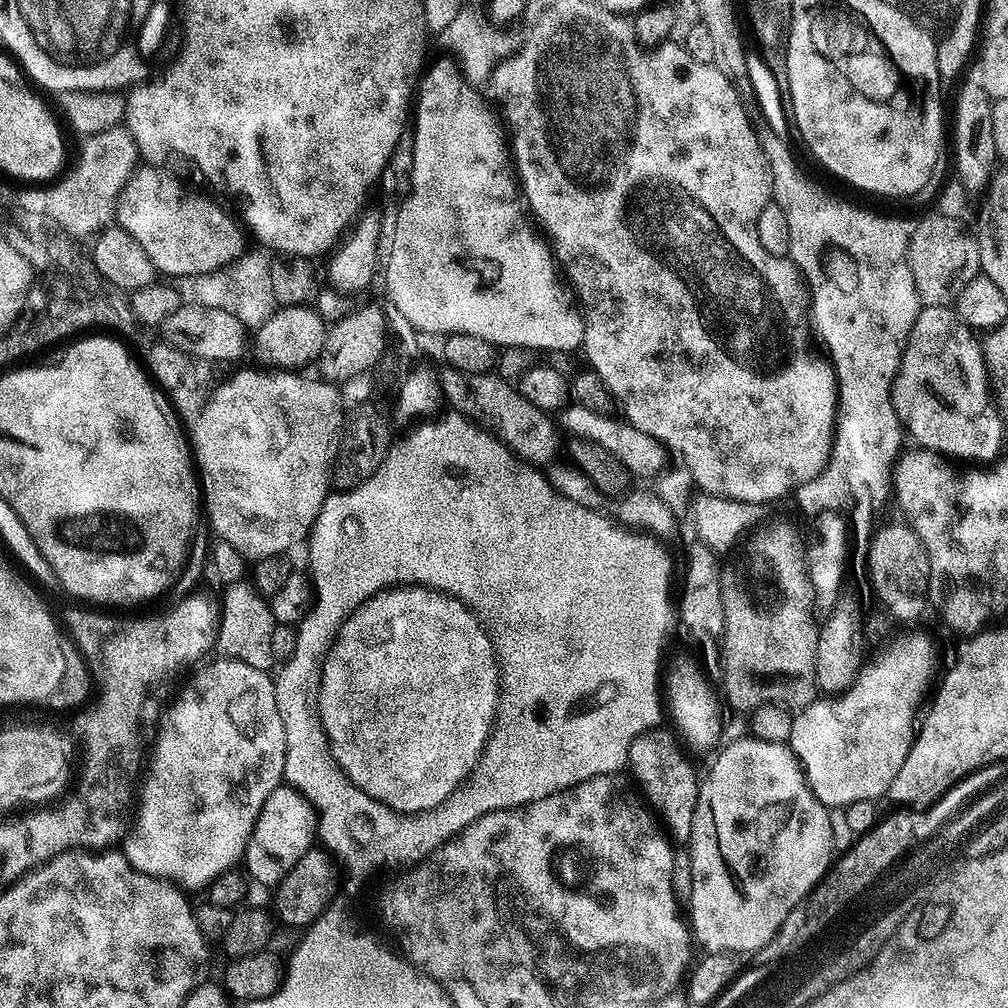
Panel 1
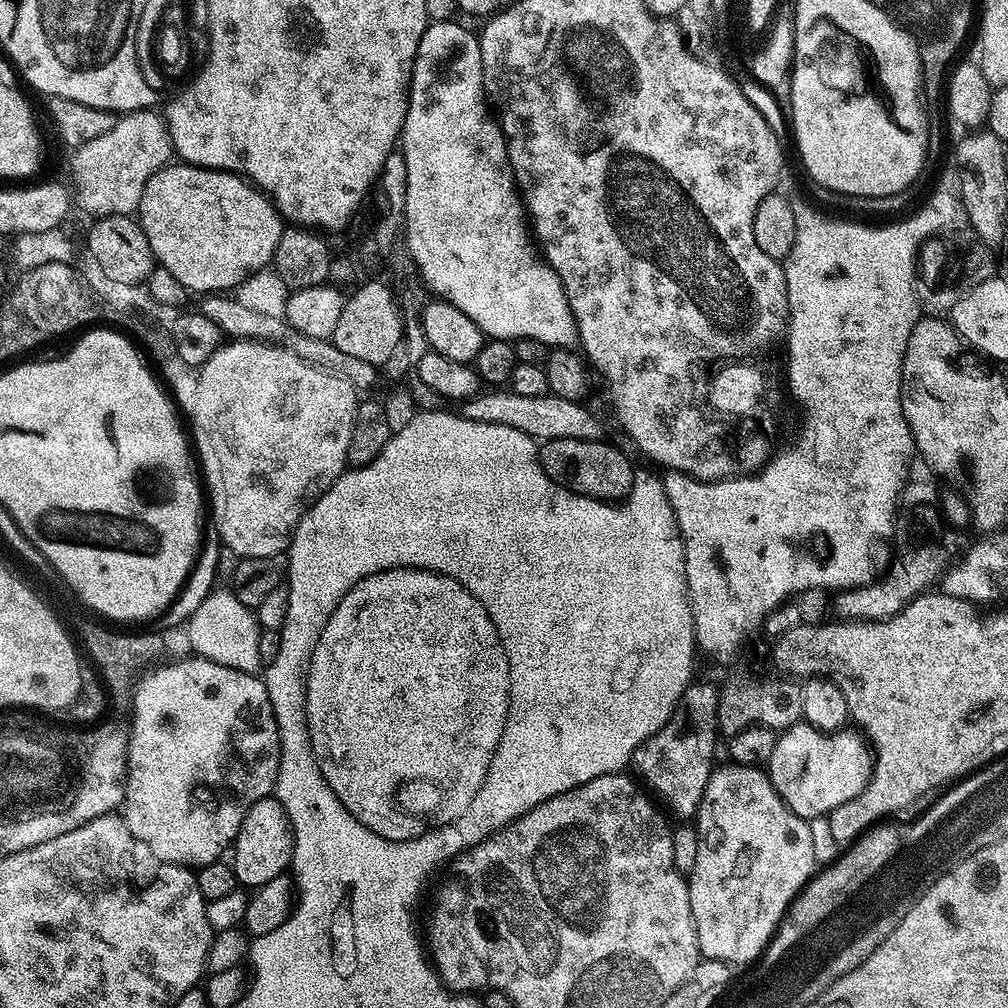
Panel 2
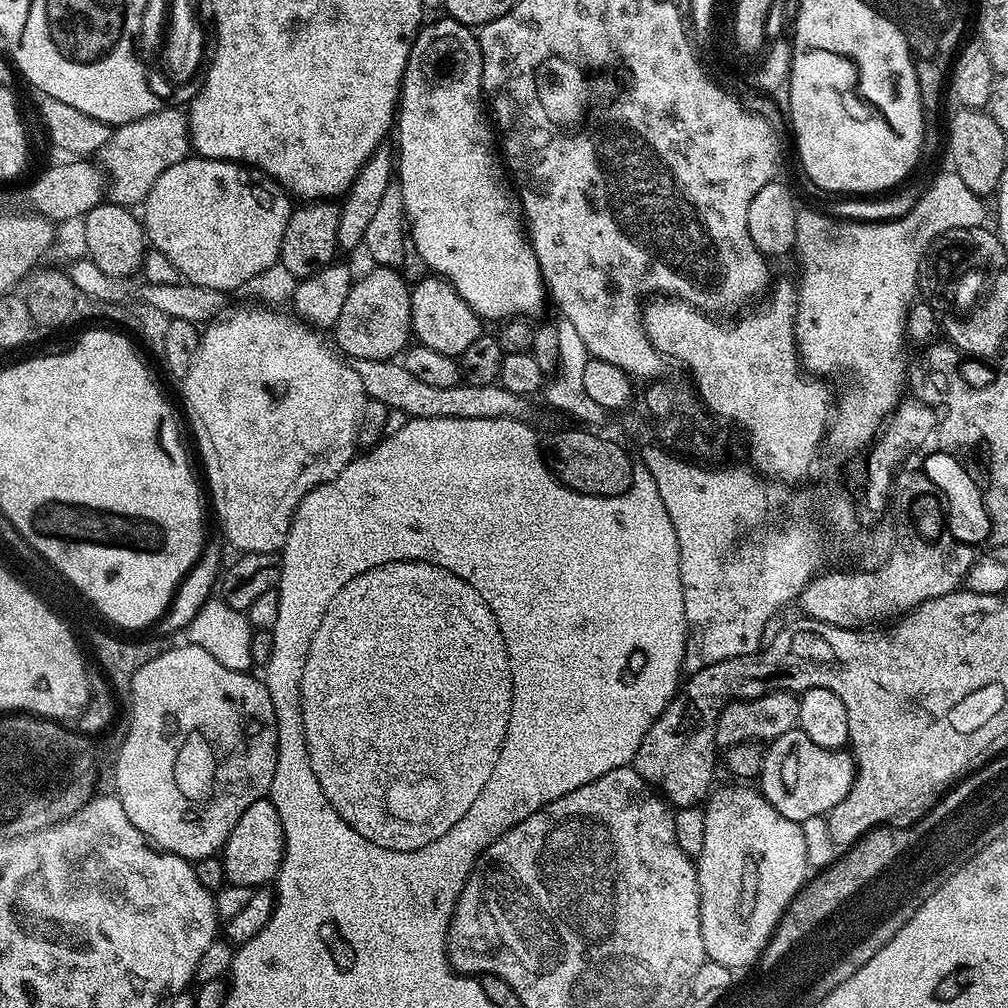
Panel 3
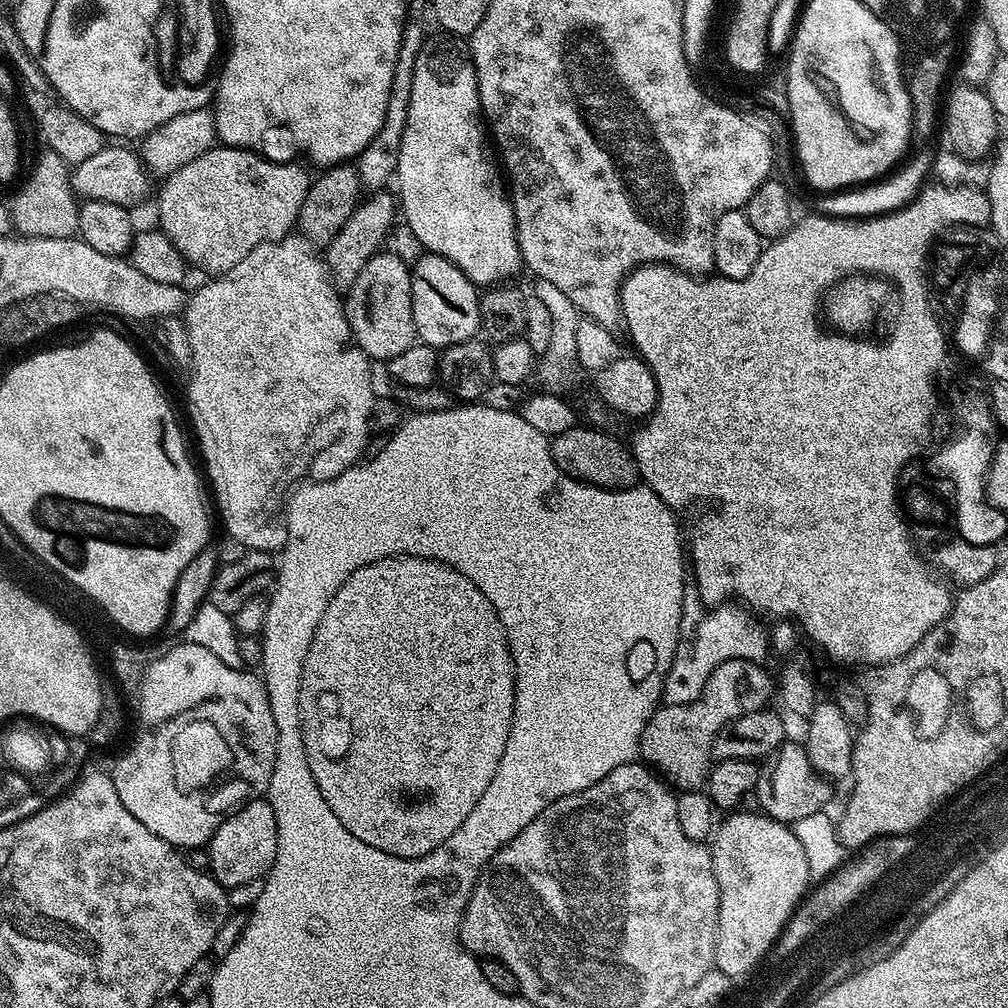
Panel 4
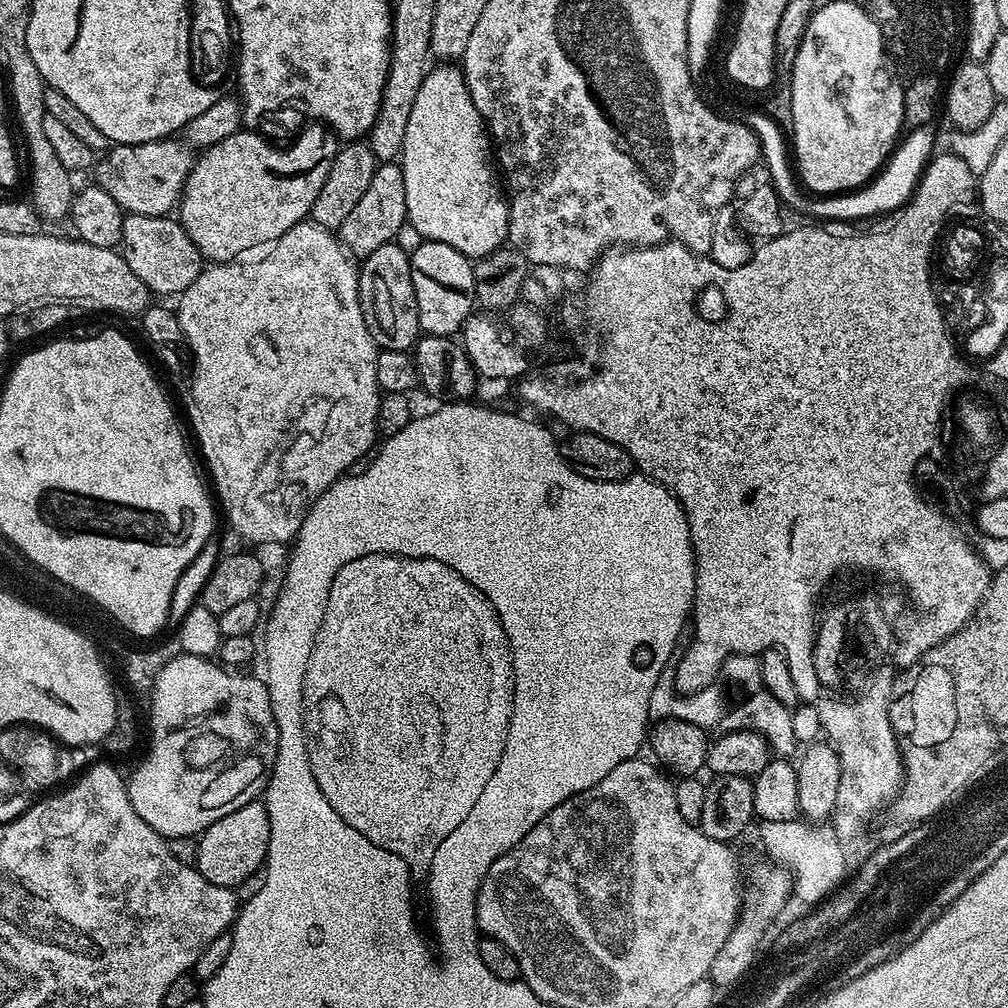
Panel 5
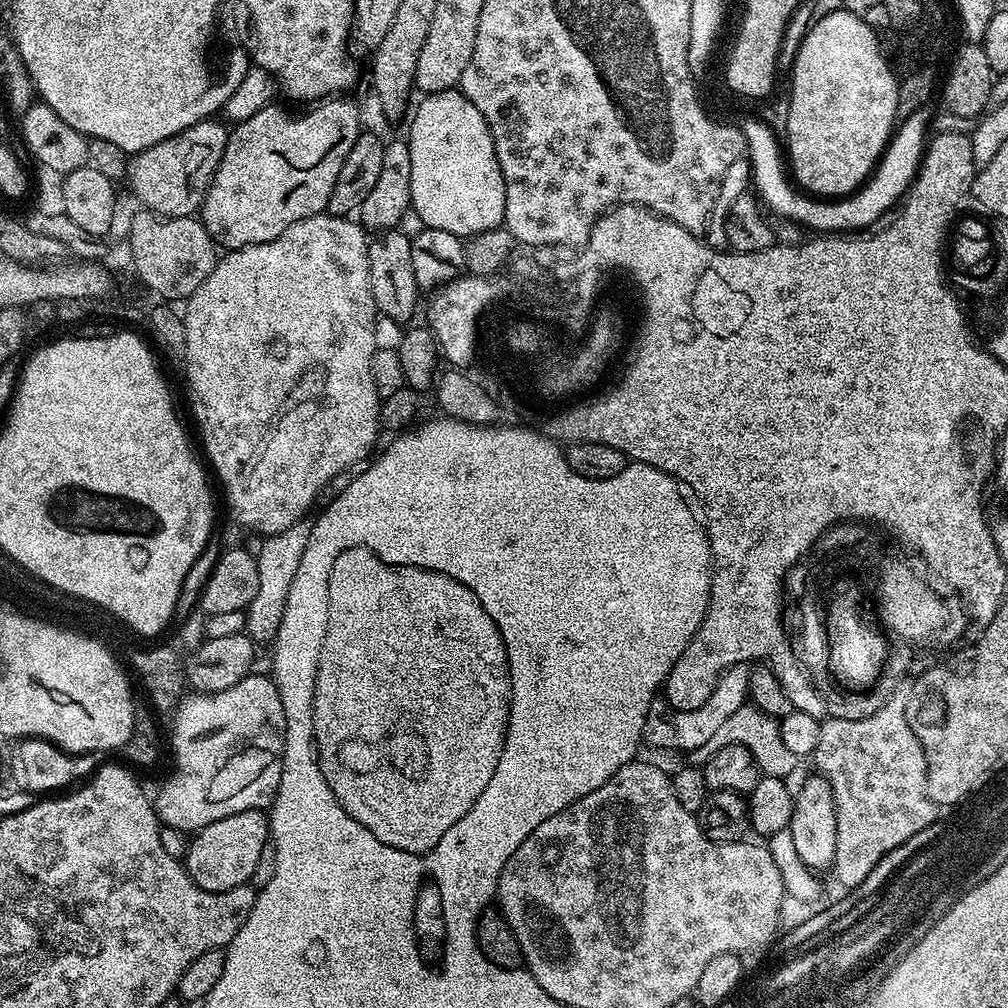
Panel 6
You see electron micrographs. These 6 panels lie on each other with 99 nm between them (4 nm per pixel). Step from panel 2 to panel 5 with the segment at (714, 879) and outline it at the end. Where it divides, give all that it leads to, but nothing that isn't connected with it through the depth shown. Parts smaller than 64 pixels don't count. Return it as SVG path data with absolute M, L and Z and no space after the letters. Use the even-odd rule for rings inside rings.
M773 862L756 864L752 868L752 892L743 895L740 917L736 919L734 930L730 930L730 938L722 942L722 950L718 950L714 962L710 966L708 976L717 989L728 990L739 985L757 963L756 951L772 924L772 919L788 904L788 896L793 895L793 877L787 867ZM732 984L732 985L731 985Z

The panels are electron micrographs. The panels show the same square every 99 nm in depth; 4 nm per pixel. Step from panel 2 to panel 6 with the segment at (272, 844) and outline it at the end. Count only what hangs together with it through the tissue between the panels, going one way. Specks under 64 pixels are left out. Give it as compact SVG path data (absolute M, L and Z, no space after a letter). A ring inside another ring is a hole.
M263 811L239 812L238 814L230 814L230 818L222 818L218 822L214 822L210 826L200 829L191 837L188 852L182 860L185 868L187 868L190 878L202 890L210 890L211 892L221 892L222 890L230 890L239 884L249 883L251 874L254 872L254 866L257 865L259 856L263 847L270 844L270 820Z

